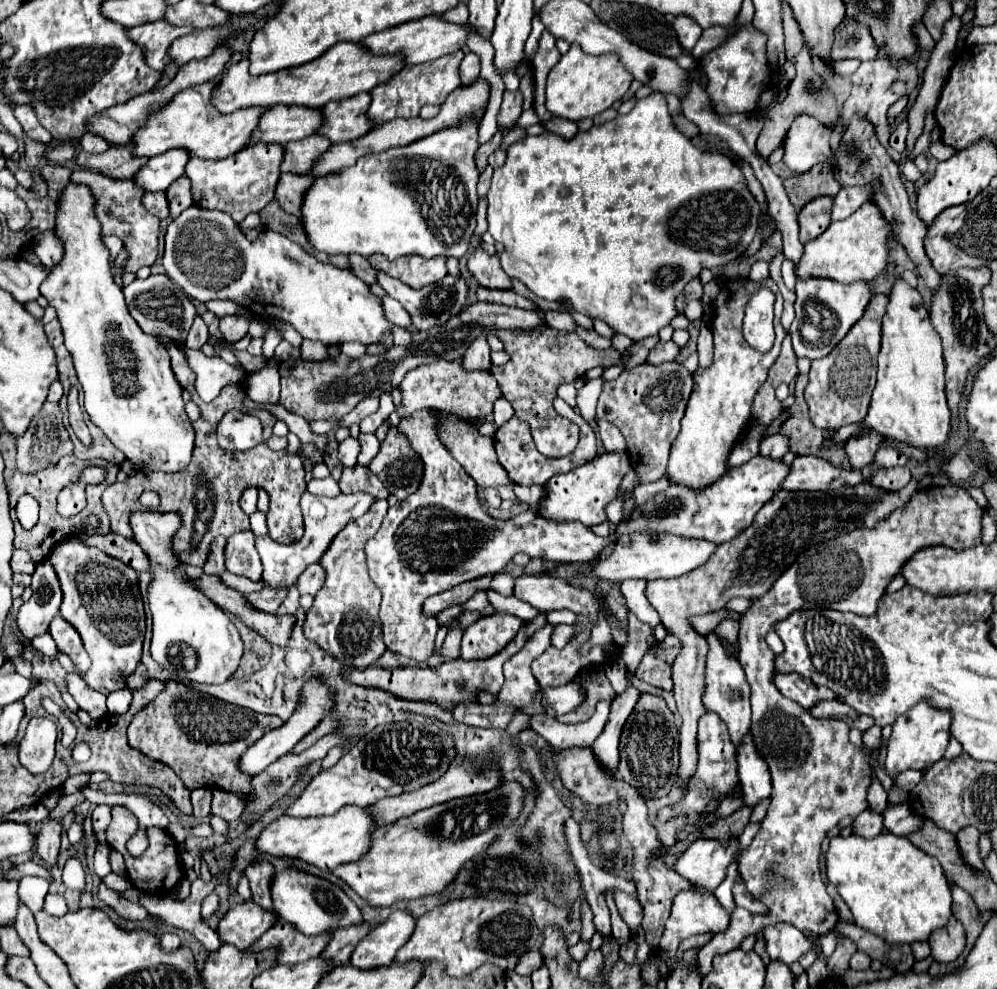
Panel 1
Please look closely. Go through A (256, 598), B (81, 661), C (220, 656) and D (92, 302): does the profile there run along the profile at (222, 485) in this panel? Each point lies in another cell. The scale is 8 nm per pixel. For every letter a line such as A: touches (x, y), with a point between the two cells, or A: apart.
A: apart
B: apart
C: touches (175, 532)
D: touches (180, 470)

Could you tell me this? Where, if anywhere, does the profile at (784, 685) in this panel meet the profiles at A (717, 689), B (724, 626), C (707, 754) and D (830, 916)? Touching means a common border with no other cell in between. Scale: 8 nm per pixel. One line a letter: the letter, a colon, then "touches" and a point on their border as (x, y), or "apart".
A: apart
B: apart
C: apart
D: touches (786, 696)

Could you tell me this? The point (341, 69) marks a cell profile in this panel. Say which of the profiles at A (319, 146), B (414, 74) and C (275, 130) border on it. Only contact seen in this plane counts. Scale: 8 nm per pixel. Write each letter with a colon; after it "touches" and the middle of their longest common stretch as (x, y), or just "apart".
A: apart
B: touches (387, 79)
C: touches (293, 105)

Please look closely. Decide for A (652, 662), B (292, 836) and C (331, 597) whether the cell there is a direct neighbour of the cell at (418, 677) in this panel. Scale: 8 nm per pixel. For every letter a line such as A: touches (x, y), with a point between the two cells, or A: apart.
A: apart
B: apart
C: touches (360, 668)

